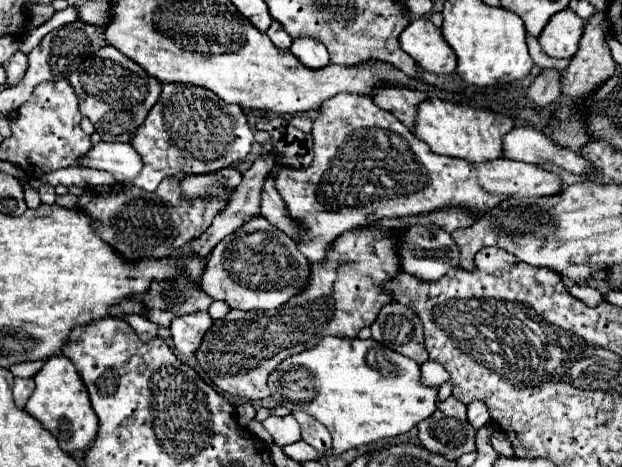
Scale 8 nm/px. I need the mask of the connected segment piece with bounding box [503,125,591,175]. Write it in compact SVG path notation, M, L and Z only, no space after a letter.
M531 125L513 127L503 137L503 157L511 161L525 163L555 163L573 175L585 175L591 171L585 157L567 153L563 147L557 147L545 133L535 131Z

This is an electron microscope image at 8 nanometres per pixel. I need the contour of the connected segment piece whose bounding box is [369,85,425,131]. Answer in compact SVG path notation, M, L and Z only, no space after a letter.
M381 85L381 87L375 87L369 93L369 97L377 107L393 113L401 123L405 123L405 127L413 131L417 105L425 101L425 91L409 89L403 85Z

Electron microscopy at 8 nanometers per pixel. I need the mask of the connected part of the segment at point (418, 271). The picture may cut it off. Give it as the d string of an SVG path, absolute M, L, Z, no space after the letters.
M413 227L399 235L403 271L423 281L441 279L449 267L459 265L459 251L453 237L441 229Z

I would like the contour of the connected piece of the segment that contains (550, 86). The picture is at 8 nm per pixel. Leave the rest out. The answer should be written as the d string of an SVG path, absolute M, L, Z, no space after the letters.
M545 69L535 81L525 89L525 99L537 107L547 107L559 99L561 73L555 69Z

